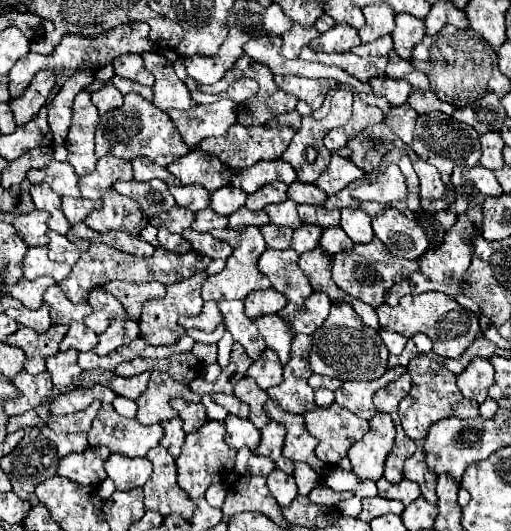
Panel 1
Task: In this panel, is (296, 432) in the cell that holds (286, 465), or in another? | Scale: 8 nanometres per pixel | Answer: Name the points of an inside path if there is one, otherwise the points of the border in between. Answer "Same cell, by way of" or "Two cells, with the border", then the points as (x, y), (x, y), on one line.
Two cells, with the border (270, 421), (278, 422), (284, 426), (286, 436), (282, 453), (294, 463)

